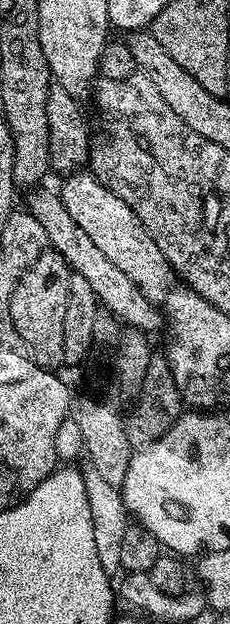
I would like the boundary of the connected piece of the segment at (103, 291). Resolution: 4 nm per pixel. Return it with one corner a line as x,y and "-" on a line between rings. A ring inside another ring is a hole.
34,188
28,194
30,197
27,210
39,221
40,226
46,232
46,239
52,252
63,255
70,270
83,275
87,287
91,287
100,306
114,313
119,320
126,321
132,330
152,335
157,328
162,328
163,314
160,308
150,303
143,295
143,291
139,291
139,287
135,287
135,283
131,283
131,279
127,279
127,275
123,275
123,271
119,271
119,267
115,267
115,263
111,263
111,259
107,259
107,255
103,255
103,251
95,247
94,241
87,236
87,231
83,231
83,227
79,227
79,223
71,219
67,207
63,207
60,192
56,188
45,188

